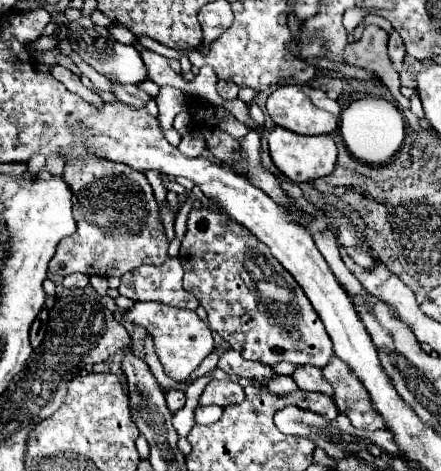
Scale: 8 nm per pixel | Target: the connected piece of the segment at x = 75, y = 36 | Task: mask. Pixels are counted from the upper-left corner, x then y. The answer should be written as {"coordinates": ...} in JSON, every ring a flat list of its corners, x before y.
{"coordinates":[[80,17,76,21,70,21,66,25,66,37,70,41,70,47,76,55,80,55,92,69,96,69,98,73,102,73,104,77,108,77,110,81,116,83,140,83,146,79,146,67,144,61,138,53,138,49,134,45,122,45,118,43,106,27,94,25,90,17]]}

